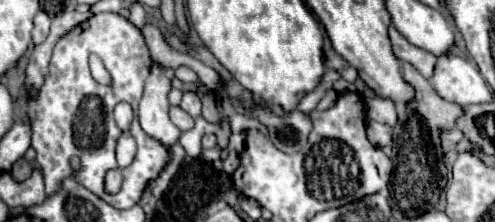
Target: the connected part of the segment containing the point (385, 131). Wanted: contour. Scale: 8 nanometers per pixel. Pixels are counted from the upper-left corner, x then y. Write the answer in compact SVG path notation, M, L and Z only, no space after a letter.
M368 121L366 123L366 133L368 133L368 141L376 147L386 147L386 145L392 145L392 129L384 123L378 123L378 121Z

